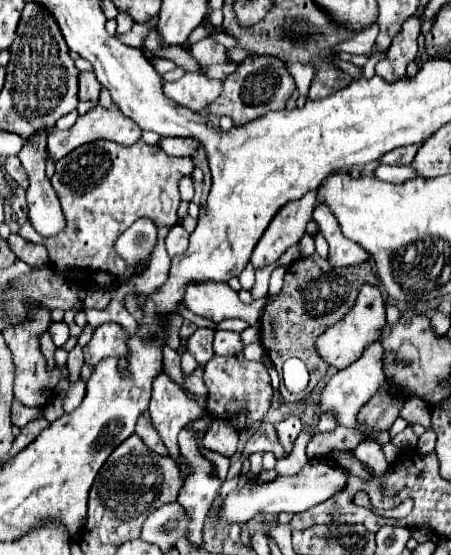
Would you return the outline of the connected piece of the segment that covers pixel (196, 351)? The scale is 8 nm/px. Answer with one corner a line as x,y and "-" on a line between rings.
198,327
194,335
188,339
188,353
198,361
198,365
206,365
206,361
214,355
212,341
214,341
214,329
212,327

